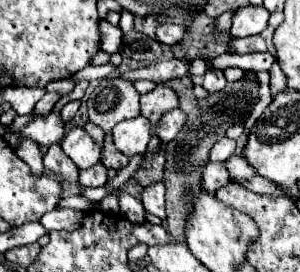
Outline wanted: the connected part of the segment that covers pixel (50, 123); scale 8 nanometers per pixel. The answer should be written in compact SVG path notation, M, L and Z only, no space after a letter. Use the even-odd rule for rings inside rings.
M51 111L47 117L37 117L35 121L31 121L31 123L21 131L21 137L27 137L27 139L33 139L33 141L39 143L39 145L51 147L51 145L63 141L63 137L65 137L65 127L63 127L61 117Z

